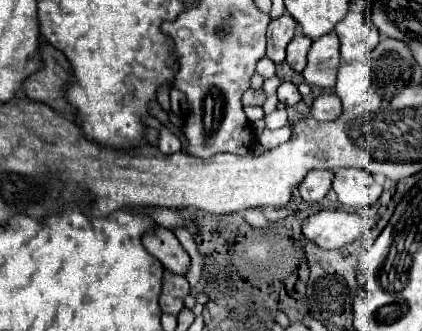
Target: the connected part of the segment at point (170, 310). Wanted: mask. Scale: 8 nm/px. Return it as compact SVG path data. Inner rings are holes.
M164 270L162 276L162 292L160 292L160 308L166 314L178 314L184 308L182 298L190 292L190 286L184 276L176 276Z

